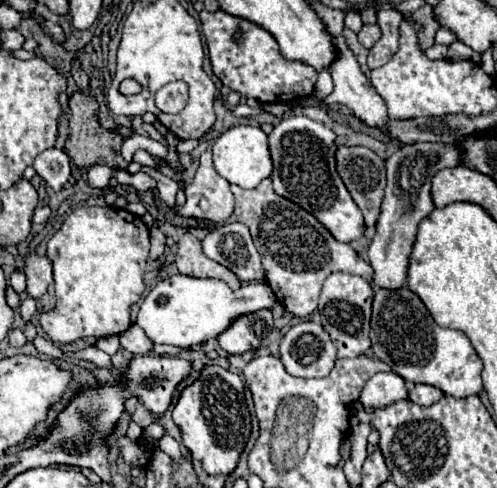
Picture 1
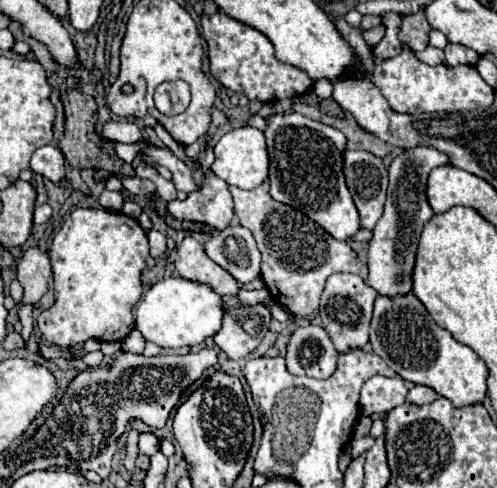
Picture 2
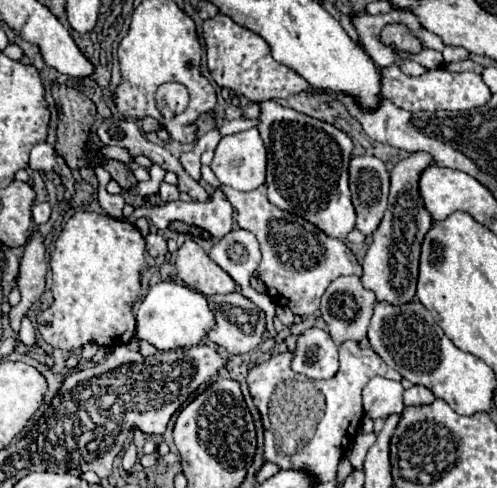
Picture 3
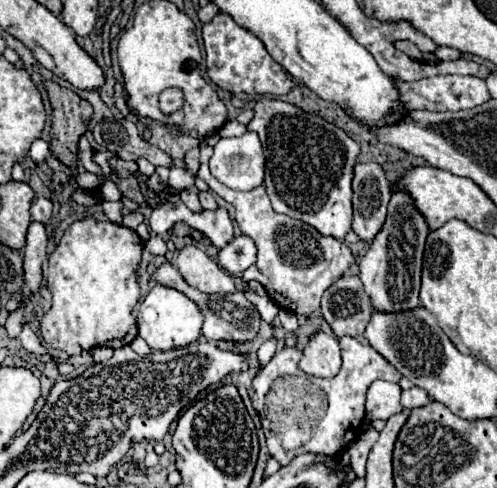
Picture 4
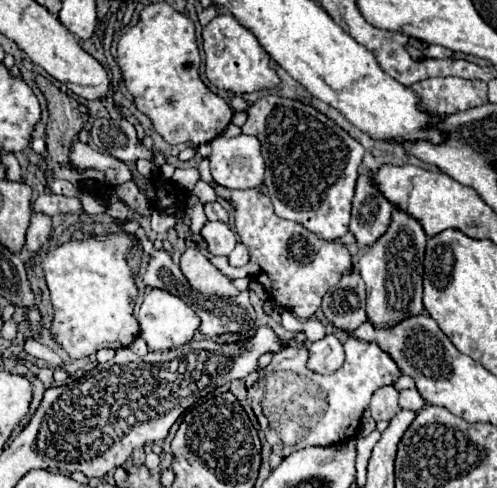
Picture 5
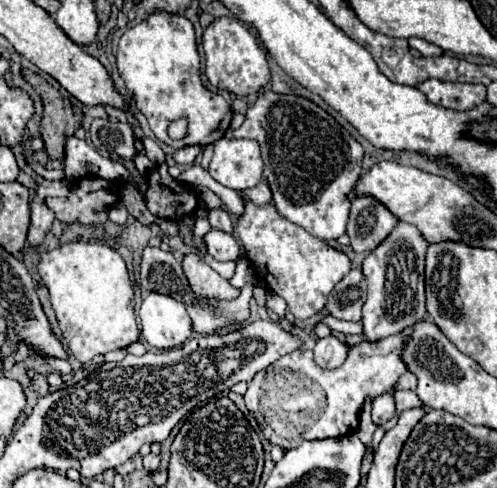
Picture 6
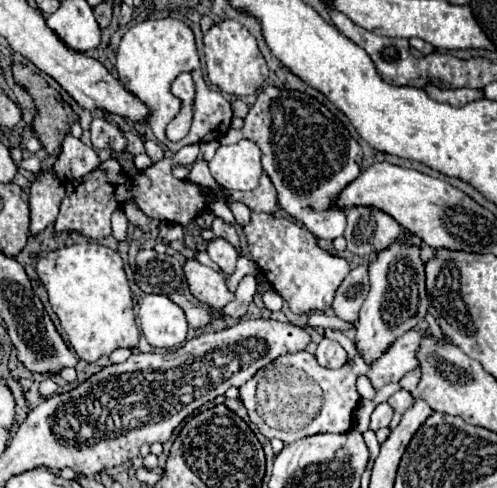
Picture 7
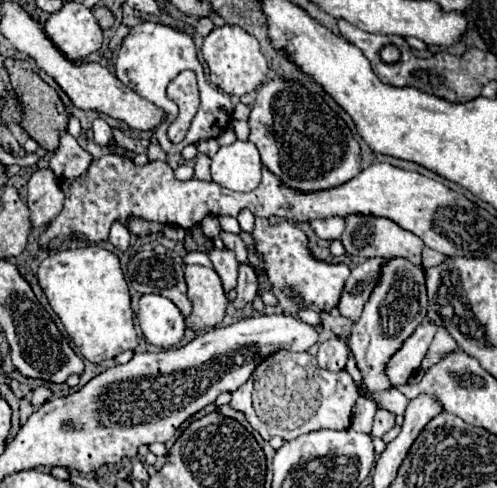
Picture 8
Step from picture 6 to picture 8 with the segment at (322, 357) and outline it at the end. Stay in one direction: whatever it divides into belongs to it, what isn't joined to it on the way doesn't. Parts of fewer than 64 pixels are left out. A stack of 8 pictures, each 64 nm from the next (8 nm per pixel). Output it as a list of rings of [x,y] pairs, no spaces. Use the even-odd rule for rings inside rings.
[[[330,338],[320,344],[316,358],[318,358],[318,364],[326,370],[344,370],[348,360],[348,348],[342,340]]]

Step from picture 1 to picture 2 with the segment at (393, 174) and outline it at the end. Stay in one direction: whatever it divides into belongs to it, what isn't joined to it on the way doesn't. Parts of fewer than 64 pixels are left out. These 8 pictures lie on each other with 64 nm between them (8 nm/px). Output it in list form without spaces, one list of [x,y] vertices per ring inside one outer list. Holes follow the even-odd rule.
[[[432,146],[408,148],[392,160],[388,168],[390,184],[388,184],[388,198],[384,204],[384,214],[374,228],[374,236],[368,248],[370,276],[366,284],[372,286],[378,294],[392,298],[398,294],[412,292],[412,268],[414,268],[418,240],[420,240],[424,224],[434,216],[426,198],[426,180],[434,168],[446,166],[446,164],[448,164],[448,156],[444,156],[444,152]]]

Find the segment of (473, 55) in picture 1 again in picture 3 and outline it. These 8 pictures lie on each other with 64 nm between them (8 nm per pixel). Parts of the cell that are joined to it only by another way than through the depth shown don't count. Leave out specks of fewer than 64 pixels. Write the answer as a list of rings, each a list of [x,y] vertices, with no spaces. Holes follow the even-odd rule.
[[[446,46],[442,50],[444,54],[444,62],[462,62],[462,60],[468,60],[470,58],[470,52],[466,48],[460,48],[460,46]]]

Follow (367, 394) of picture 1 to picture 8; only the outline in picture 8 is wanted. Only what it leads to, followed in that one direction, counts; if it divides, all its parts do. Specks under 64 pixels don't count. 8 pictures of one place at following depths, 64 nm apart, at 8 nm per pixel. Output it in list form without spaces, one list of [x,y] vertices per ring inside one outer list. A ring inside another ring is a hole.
[[[378,408],[376,410],[376,416],[374,416],[374,426],[372,426],[372,436],[380,438],[384,432],[388,432],[390,428],[394,428],[394,414],[384,410],[384,408]]]

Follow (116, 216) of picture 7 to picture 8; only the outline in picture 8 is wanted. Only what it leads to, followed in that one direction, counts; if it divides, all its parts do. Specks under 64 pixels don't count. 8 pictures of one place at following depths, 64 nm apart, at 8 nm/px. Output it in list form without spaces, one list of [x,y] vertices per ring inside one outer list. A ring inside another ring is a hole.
[[[114,222],[112,224],[112,230],[110,230],[110,242],[118,250],[126,250],[128,248],[128,242],[130,242],[130,230],[122,222]]]

